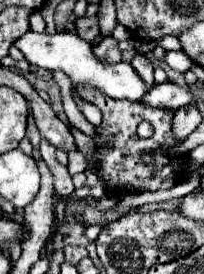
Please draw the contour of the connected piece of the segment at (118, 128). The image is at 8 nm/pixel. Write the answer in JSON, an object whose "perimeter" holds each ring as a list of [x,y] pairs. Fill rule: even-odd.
{"perimeter":[[[76,87],[80,97],[98,105],[102,111],[102,125],[96,129],[100,135],[98,141],[98,151],[96,151],[96,167],[102,179],[106,179],[108,183],[108,191],[156,191],[156,189],[170,189],[180,181],[182,175],[182,167],[184,167],[184,159],[178,157],[168,157],[160,151],[156,151],[160,145],[174,145],[178,143],[170,131],[172,127],[172,117],[174,111],[172,109],[152,109],[146,107],[138,101],[116,101],[110,99],[106,95],[102,95],[100,91],[92,89],[92,87]],[[140,121],[148,121],[154,127],[154,135],[148,139],[138,137],[136,127]],[[154,151],[154,163],[146,165],[144,163],[144,155]]]}

